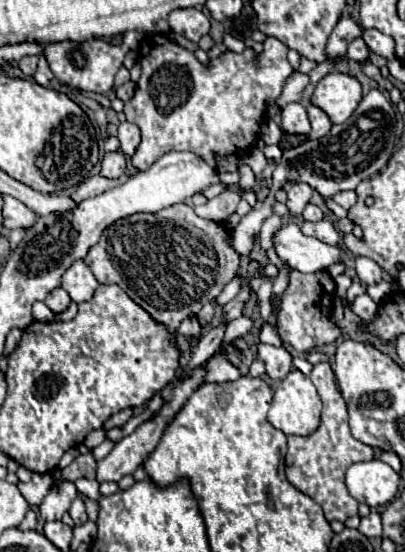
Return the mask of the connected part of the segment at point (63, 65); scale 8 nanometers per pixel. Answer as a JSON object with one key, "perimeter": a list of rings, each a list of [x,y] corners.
{"perimeter":[[[128,31],[123,35],[123,41],[120,45],[108,44],[100,38],[92,38],[86,42],[54,42],[54,44],[46,44],[44,46],[44,56],[46,62],[52,70],[52,74],[68,88],[76,88],[80,92],[98,92],[98,94],[106,94],[112,86],[114,86],[114,74],[118,72],[118,68],[122,66],[126,54],[136,49],[143,40],[143,35],[137,31]]]}

